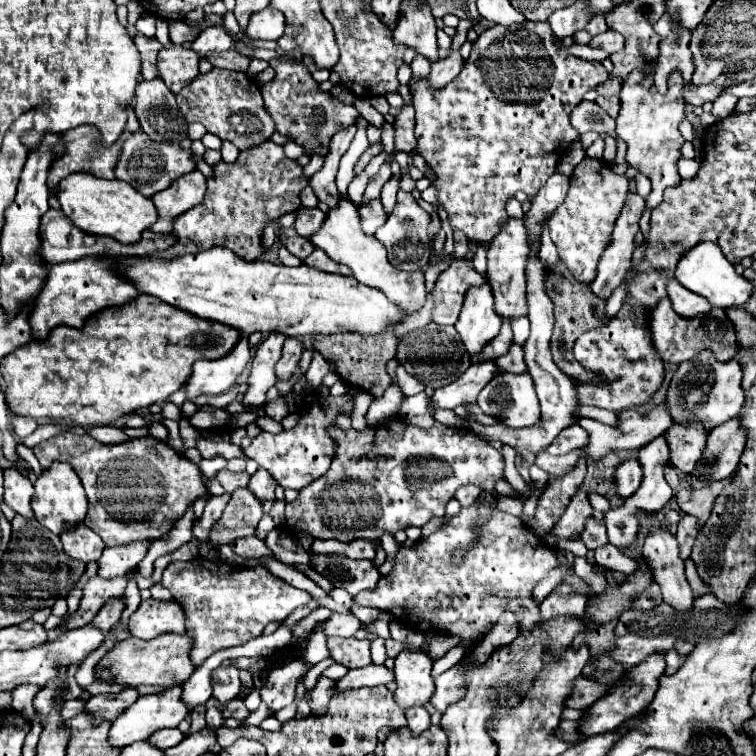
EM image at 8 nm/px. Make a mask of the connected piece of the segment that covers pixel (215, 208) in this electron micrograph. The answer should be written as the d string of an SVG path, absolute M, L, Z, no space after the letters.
M272 140L240 152L234 164L220 162L214 166L214 176L216 178L208 180L204 200L174 220L178 242L162 252L154 252L154 258L174 258L202 252L212 246L224 246L244 260L258 260L266 252L262 248L266 224L296 210L300 206L300 192L308 184L302 176L302 168L294 160L288 160L282 146Z

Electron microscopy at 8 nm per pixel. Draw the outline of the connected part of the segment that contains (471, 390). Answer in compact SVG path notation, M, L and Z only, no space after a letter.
M488 358L484 362L472 362L470 368L452 384L442 386L434 392L432 402L436 408L454 408L458 404L476 404L478 392L492 380L492 376L500 374L502 370L496 366L494 358Z

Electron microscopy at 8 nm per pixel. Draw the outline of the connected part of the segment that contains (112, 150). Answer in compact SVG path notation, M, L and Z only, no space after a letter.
M128 108L128 124L126 124L126 130L124 130L124 134L116 140L116 144L112 144L112 146L108 146L108 148L104 148L104 146L100 146L100 132L94 128L94 126L76 126L76 128L72 128L68 134L64 134L64 152L62 152L62 156L58 156L54 162L52 162L52 166L50 166L50 170L48 170L48 186L50 186L50 190L52 192L56 192L56 188L58 188L58 182L62 180L62 178L66 178L68 174L74 174L74 172L88 172L88 174L94 174L94 176L100 176L100 178L114 178L114 166L116 166L116 160L118 160L118 156L120 156L120 150L122 150L122 144L124 144L124 140L134 132L134 130L138 130L140 128L140 124L138 124L138 120L136 120L136 114L134 114L134 110L132 108Z

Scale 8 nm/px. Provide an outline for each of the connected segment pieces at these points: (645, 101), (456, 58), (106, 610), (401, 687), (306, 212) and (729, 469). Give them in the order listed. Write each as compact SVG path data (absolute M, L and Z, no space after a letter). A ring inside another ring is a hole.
M654 66L634 70L620 92L620 116L616 118L616 134L622 138L628 146L626 152L626 164L642 172L652 182L652 192L646 196L646 210L656 208L662 202L662 192L668 186L680 184L680 174L676 168L676 162L680 158L680 146L684 144L684 138L678 130L678 124L684 118L684 102L682 102L682 90L686 88L686 82L682 80L680 72L672 72L668 80L668 94L650 92Z
M458 50L450 52L448 58L432 64L430 74L426 76L428 84L432 84L432 88L444 88L462 70L462 64L464 64L464 60L462 60L460 52Z
M118 596L116 600L108 600L108 604L104 604L104 608L96 614L94 622L100 622L100 630L102 630L104 634L108 634L108 630L120 620L124 608L126 608L124 596Z
M402 650L396 656L394 672L396 672L394 698L396 698L396 702L398 702L400 708L406 710L406 708L412 708L412 706L420 706L420 704L426 704L432 698L432 692L434 692L434 680L430 676L430 672L432 672L432 660L424 652Z
M300 208L294 228L298 230L300 236L304 236L308 240L308 236L312 236L312 232L320 230L320 224L324 224L324 216L326 214L318 208Z
M740 416L716 426L708 432L704 456L696 464L692 480L700 484L710 484L716 480L726 480L734 474L738 460L744 452L744 428L740 428Z

